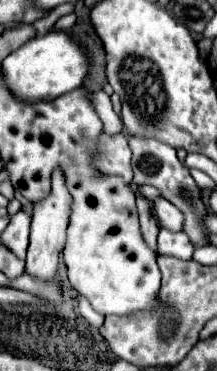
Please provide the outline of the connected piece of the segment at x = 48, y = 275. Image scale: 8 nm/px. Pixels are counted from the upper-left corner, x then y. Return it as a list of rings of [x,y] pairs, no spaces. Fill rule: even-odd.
[[[61,170],[53,172],[53,188],[51,194],[35,204],[33,220],[31,220],[31,240],[25,260],[25,272],[37,280],[51,282],[57,276],[57,264],[59,264],[59,252],[65,246],[65,230],[69,224],[69,208],[71,208],[71,196],[65,188],[65,178]]]

